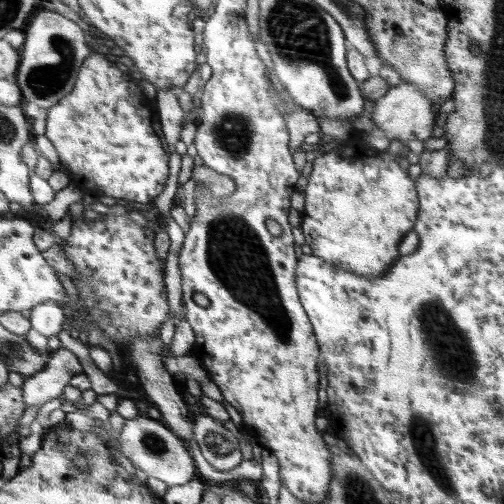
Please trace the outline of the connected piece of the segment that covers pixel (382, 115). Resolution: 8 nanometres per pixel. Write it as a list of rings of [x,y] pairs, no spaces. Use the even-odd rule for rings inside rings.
[[[404,81],[395,87],[390,87],[382,98],[375,101],[372,111],[372,120],[378,131],[387,133],[391,141],[396,139],[404,144],[410,140],[426,141],[426,138],[430,138],[434,130],[432,118],[434,118],[434,110],[432,110],[432,104],[426,100],[426,93],[415,84],[408,84]]]

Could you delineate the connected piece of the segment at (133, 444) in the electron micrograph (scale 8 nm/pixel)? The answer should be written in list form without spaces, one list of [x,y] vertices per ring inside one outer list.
[[[141,414],[138,418],[127,419],[126,427],[120,437],[122,452],[132,460],[134,466],[143,470],[148,476],[163,480],[169,487],[188,484],[199,475],[196,460],[192,457],[187,442],[168,428],[162,419],[154,419]]]

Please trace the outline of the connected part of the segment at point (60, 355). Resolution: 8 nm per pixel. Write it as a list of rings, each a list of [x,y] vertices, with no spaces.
[[[62,346],[52,352],[51,362],[44,372],[26,378],[23,387],[27,408],[64,397],[66,386],[85,369],[73,349]]]

